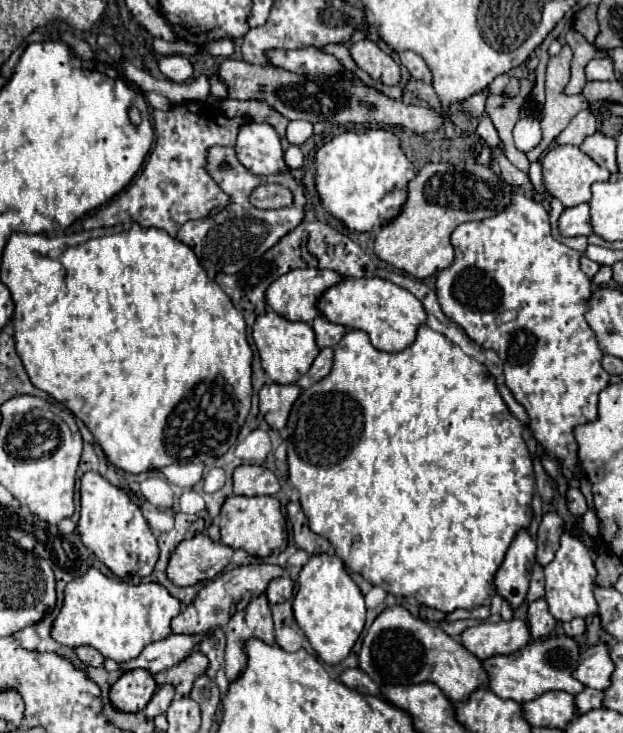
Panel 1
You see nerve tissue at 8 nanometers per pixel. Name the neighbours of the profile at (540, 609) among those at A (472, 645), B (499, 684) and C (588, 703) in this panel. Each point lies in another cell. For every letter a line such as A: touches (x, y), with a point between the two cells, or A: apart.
A: touches (528, 631)
B: touches (542, 638)
C: apart

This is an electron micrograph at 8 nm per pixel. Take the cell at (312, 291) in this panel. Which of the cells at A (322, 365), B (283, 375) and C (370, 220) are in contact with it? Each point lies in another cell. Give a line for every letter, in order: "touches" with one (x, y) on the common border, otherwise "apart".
A: apart
B: touches (285, 317)
C: apart

